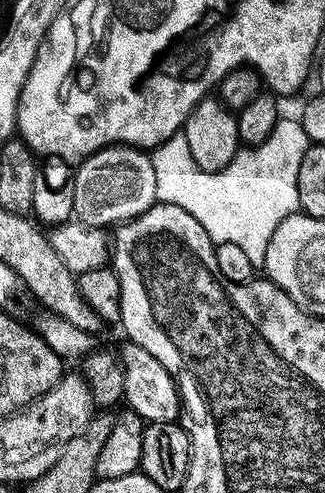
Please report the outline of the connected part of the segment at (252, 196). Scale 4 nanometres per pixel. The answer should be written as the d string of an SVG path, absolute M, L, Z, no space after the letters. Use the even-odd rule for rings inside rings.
M280 118L272 125L266 142L237 151L221 172L203 172L192 161L184 135L174 135L151 153L157 201L182 206L182 210L194 214L213 245L239 246L252 265L263 265L266 246L276 227L287 216L297 215L298 170L309 143L299 119Z

